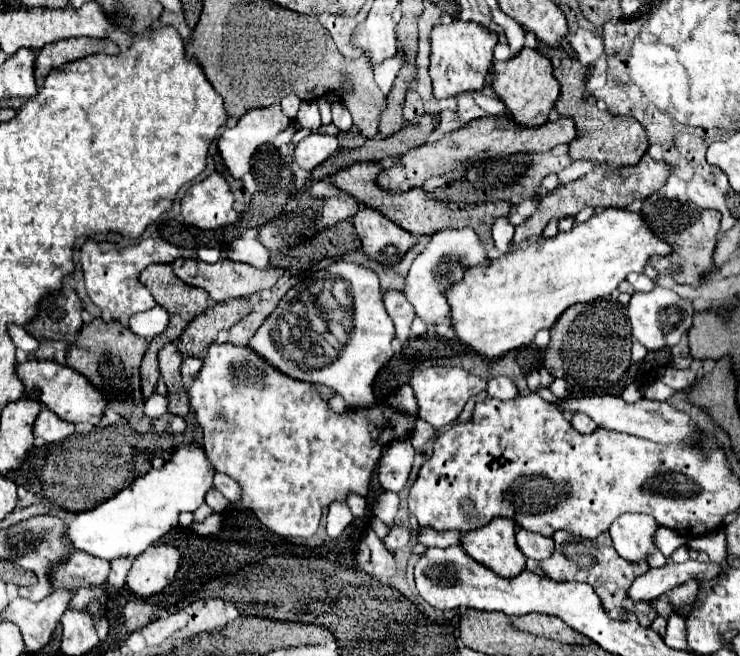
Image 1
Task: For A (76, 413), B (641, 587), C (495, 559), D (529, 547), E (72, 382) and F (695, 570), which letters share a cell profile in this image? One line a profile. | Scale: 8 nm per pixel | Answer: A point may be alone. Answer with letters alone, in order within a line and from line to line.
A E
B F
C
D

